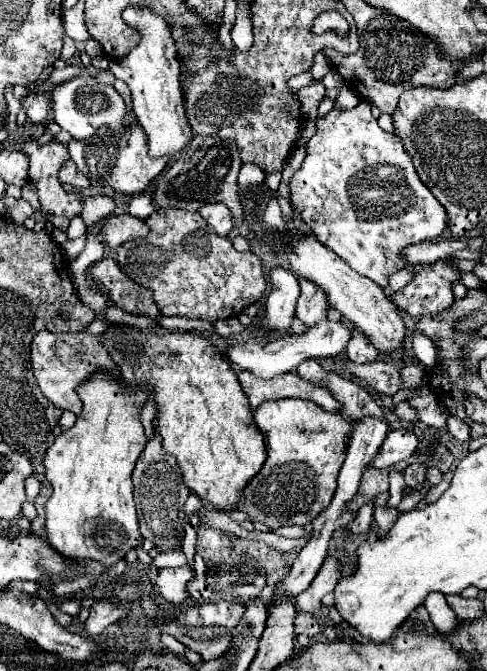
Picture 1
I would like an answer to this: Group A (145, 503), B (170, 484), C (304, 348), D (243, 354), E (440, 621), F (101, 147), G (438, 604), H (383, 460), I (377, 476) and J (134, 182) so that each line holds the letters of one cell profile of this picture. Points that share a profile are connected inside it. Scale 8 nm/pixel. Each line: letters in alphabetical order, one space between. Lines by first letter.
A B
C D
E G
F J
H
I

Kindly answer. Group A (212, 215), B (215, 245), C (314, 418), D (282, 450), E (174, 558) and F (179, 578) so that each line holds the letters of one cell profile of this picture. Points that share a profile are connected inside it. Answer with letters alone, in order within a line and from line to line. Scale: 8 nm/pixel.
A
B
C D
E
F

